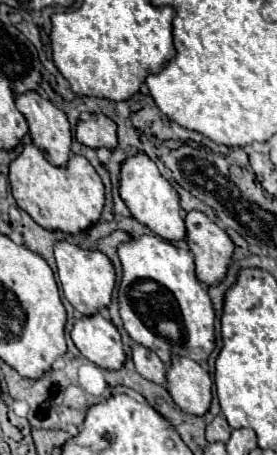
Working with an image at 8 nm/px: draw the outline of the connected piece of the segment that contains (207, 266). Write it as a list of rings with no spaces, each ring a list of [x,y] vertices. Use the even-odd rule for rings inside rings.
[[[190,211],[186,221],[186,241],[196,261],[196,277],[206,285],[218,285],[226,279],[230,257],[234,255],[234,243],[224,229],[210,221],[200,211]]]

